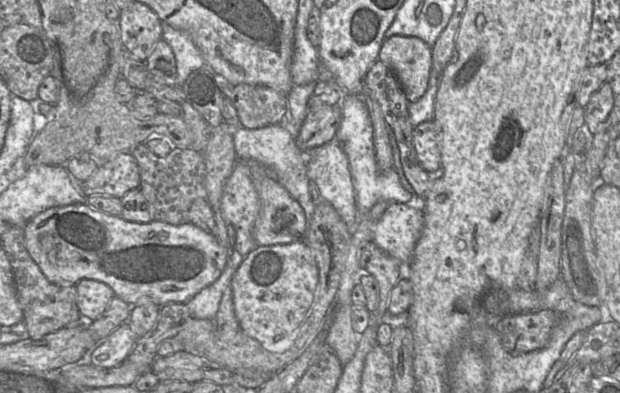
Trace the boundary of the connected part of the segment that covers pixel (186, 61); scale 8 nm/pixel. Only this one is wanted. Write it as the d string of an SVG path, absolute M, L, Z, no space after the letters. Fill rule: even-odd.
M162 22L162 39L171 47L176 60L176 87L182 87L192 71L205 64L205 60L190 36Z

